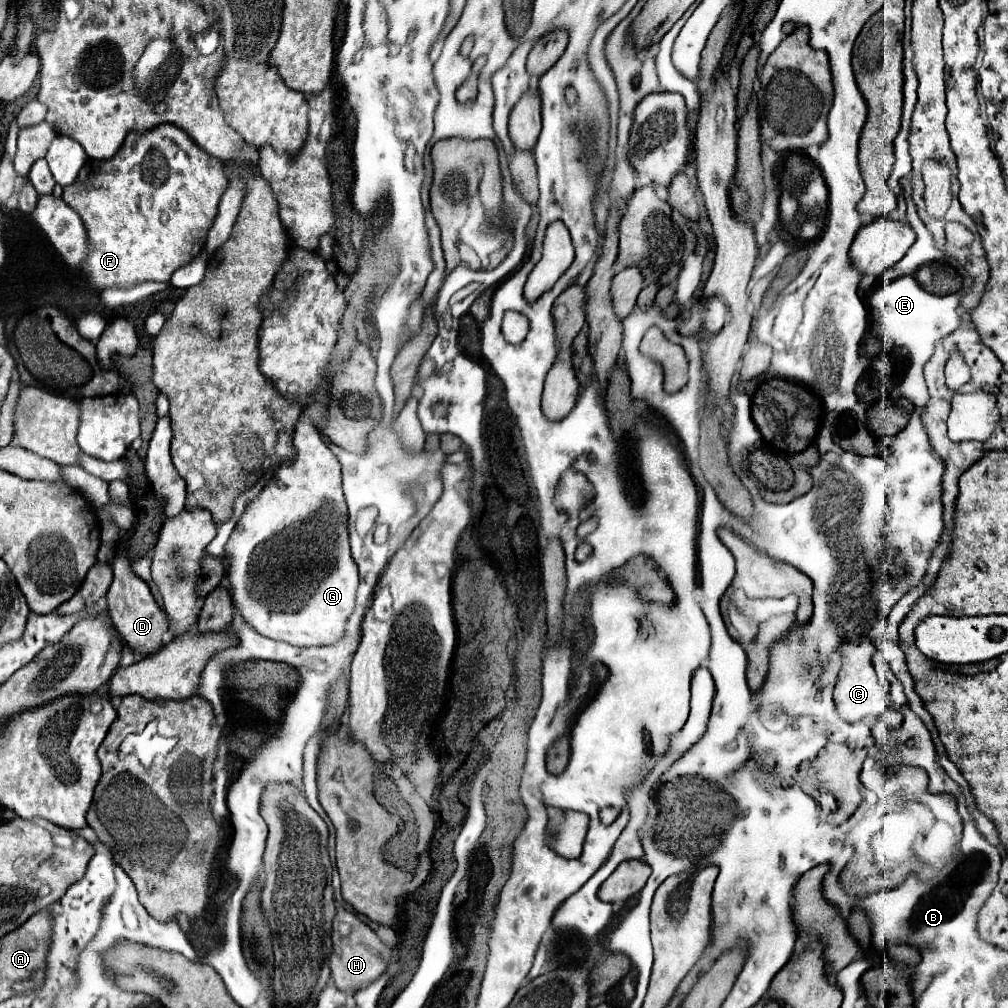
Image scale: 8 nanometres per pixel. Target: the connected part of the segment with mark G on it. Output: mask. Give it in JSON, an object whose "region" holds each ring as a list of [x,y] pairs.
{"region":[[[331,369],[321,387],[313,393],[313,401],[305,407],[299,423],[295,425],[297,461],[283,463],[269,485],[249,503],[239,519],[229,543],[229,569],[233,605],[241,611],[243,619],[255,627],[261,635],[285,641],[297,647],[321,647],[333,645],[345,637],[347,619],[355,609],[355,595],[359,585],[359,571],[351,557],[349,531],[347,531],[347,505],[341,489],[341,465],[339,459],[327,449],[319,429],[317,417],[325,417],[329,409],[329,383],[335,369]]]}

